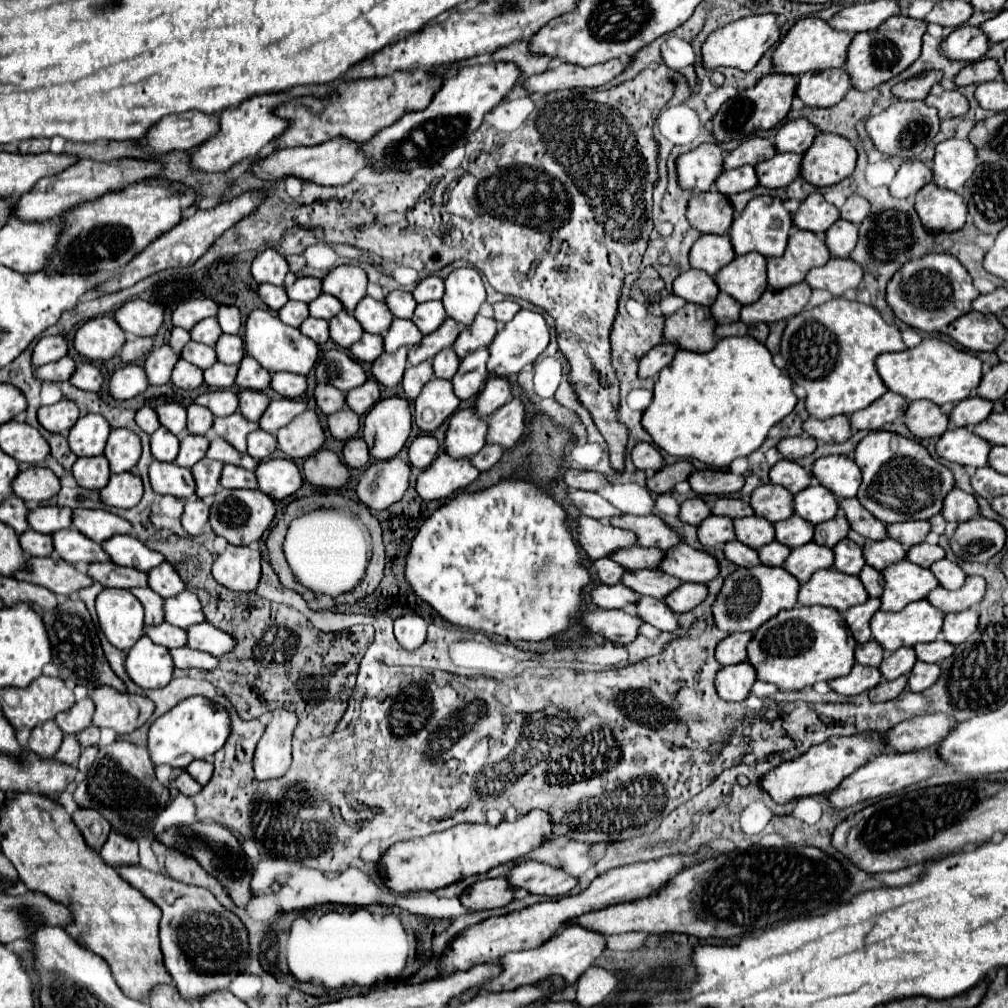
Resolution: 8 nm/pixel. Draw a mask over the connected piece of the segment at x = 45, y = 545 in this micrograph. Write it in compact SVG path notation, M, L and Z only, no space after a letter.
M28 529L26 533L20 535L20 545L28 555L34 555L34 557L48 557L54 551L52 535L44 535L34 529Z

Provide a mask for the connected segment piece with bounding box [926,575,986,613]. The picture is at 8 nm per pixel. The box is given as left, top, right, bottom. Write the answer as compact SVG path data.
M972 575L966 579L966 583L960 589L950 591L950 589L938 587L926 599L938 609L942 609L944 613L956 613L972 605L978 605L984 599L984 595L986 595L986 581L978 575Z

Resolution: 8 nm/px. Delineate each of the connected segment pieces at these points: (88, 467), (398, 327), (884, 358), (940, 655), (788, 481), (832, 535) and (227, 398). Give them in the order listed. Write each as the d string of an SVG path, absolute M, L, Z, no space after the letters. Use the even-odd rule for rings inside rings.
M104 455L80 457L72 467L72 475L80 487L102 489L110 479L110 467Z
M394 319L390 329L384 335L384 349L388 353L394 353L398 347L406 345L412 347L422 339L422 333L414 325L412 319Z
M926 337L920 345L902 353L882 353L876 359L876 369L890 391L906 397L908 401L928 399L936 405L968 399L982 379L982 361L974 353L958 349L936 337Z
M936 639L932 643L918 643L916 647L916 657L926 661L926 663L938 663L946 657L950 657L954 653L954 643L946 641L946 639Z
M780 459L772 469L770 469L770 481L784 485L790 493L798 493L806 489L812 481L812 473L808 473L802 465L796 461Z
M834 517L816 527L814 541L826 547L834 547L838 541L842 541L848 535L848 531L850 531L850 523L846 521L846 517Z
M230 389L220 391L208 391L196 399L196 403L212 409L214 417L226 417L232 415L238 409L238 395Z

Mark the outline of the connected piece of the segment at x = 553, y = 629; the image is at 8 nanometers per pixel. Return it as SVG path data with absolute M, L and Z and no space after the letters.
M504 479L492 487L476 491L476 493L458 493L454 499L450 499L446 505L438 507L426 521L424 525L418 529L418 533L414 535L412 543L410 543L410 551L406 555L406 571L404 577L408 581L408 585L412 587L414 595L420 597L422 601L426 601L430 607L434 607L438 611L438 615L442 619L446 619L448 623L454 623L458 627L468 627L474 631L482 631L486 635L500 635L506 637L510 641L546 641L558 633L564 633L570 629L570 621L572 617L576 617L580 613L580 607L584 605L584 597L582 597L582 589L592 581L590 571L582 565L582 555L578 545L574 543L572 537L572 527L568 523L568 513L564 511L564 507L560 507L560 503L556 503L556 499L542 489L538 483L530 481L530 479Z

